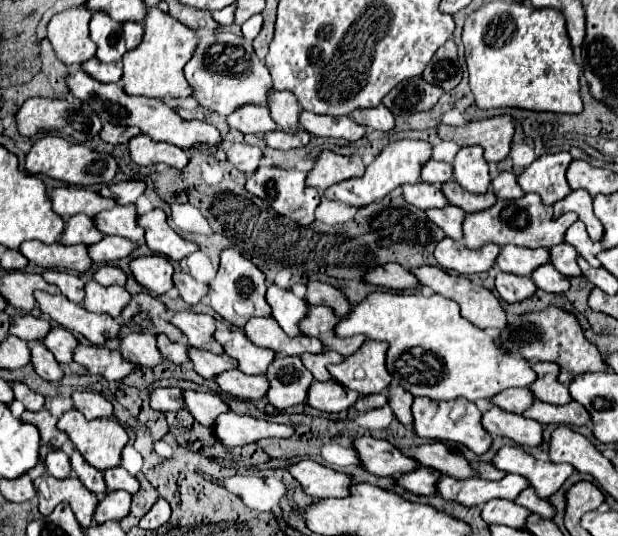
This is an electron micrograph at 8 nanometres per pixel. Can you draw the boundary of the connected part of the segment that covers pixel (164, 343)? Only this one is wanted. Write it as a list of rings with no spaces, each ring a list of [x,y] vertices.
[[[165,334],[157,336],[157,348],[161,350],[161,354],[165,358],[169,358],[173,364],[189,364],[189,344],[179,344],[179,342],[171,342]]]

